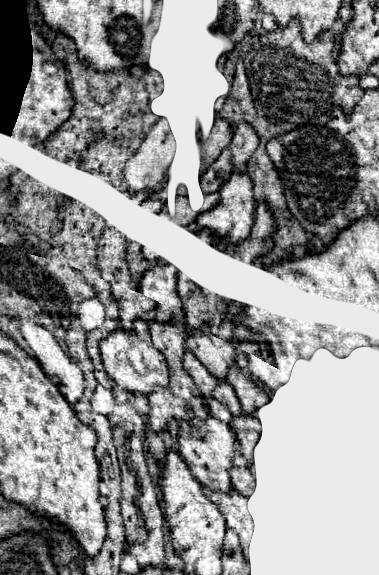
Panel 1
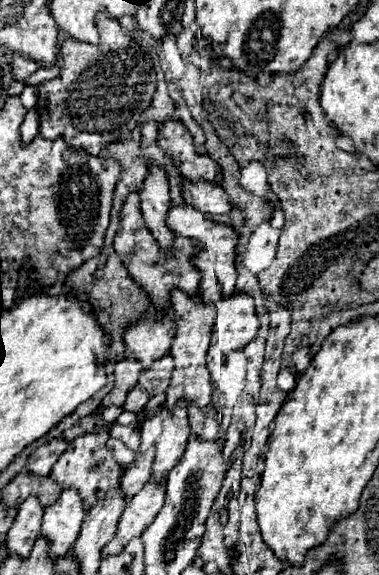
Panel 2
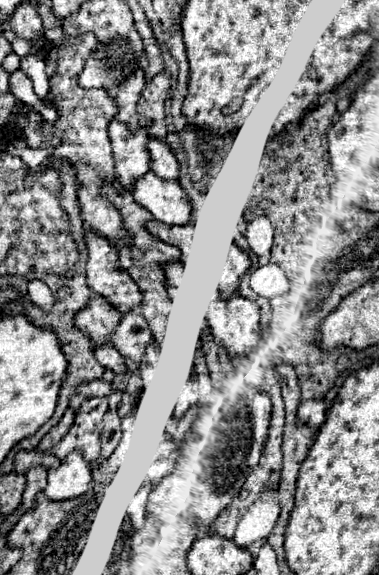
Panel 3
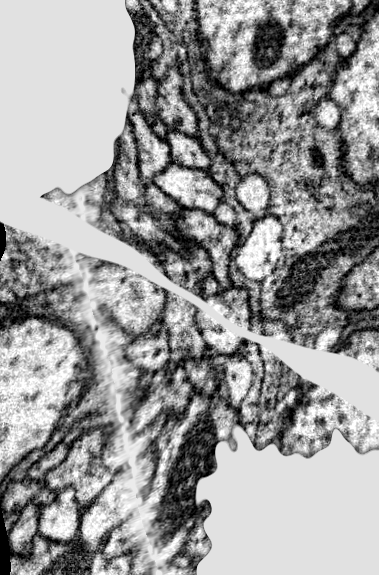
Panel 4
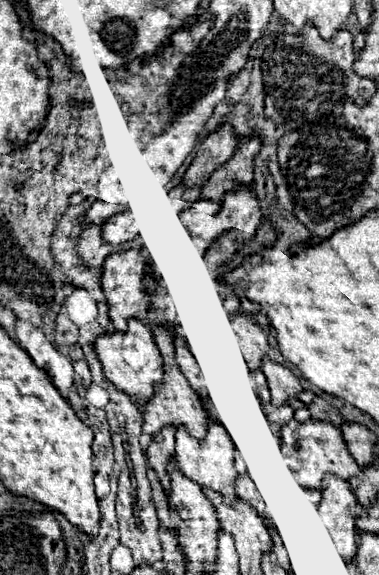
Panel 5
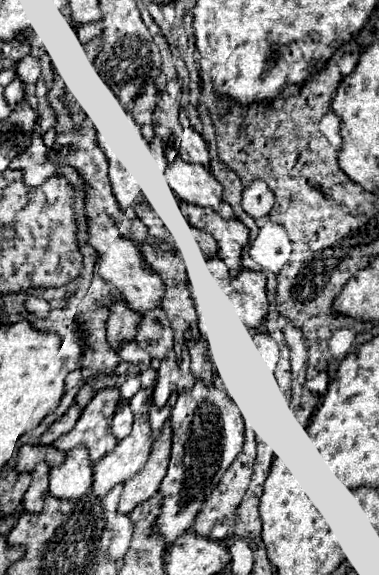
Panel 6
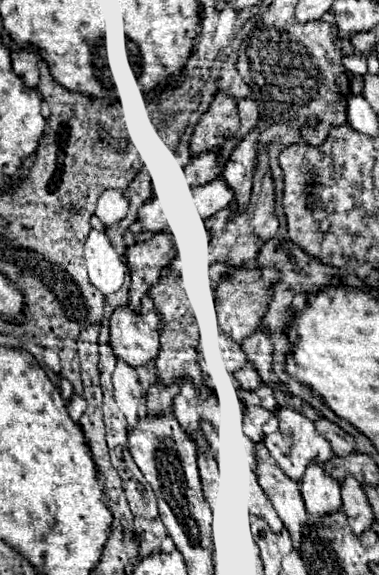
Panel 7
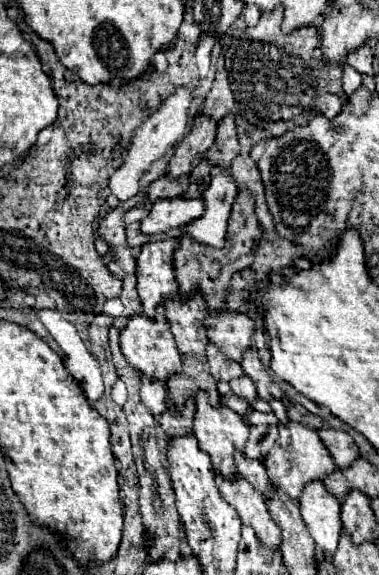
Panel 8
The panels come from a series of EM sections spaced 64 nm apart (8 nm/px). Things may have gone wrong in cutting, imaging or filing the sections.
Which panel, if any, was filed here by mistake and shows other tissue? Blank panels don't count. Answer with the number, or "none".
none

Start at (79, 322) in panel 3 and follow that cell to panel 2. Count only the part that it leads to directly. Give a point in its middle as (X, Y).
(127, 371)

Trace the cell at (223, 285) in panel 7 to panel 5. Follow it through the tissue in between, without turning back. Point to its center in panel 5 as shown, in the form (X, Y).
(251, 342)

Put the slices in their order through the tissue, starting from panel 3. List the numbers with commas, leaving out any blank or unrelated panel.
3, 6, 4, 7, 2, 8, 1, 5

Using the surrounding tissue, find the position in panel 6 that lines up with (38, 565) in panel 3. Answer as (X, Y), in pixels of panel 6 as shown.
(46, 559)

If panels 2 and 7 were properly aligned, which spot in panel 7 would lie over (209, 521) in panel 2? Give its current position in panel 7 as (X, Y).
(160, 508)

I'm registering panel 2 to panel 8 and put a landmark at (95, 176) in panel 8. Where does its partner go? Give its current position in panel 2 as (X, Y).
(282, 161)

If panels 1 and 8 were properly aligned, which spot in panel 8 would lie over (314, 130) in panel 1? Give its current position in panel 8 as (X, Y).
(296, 131)

